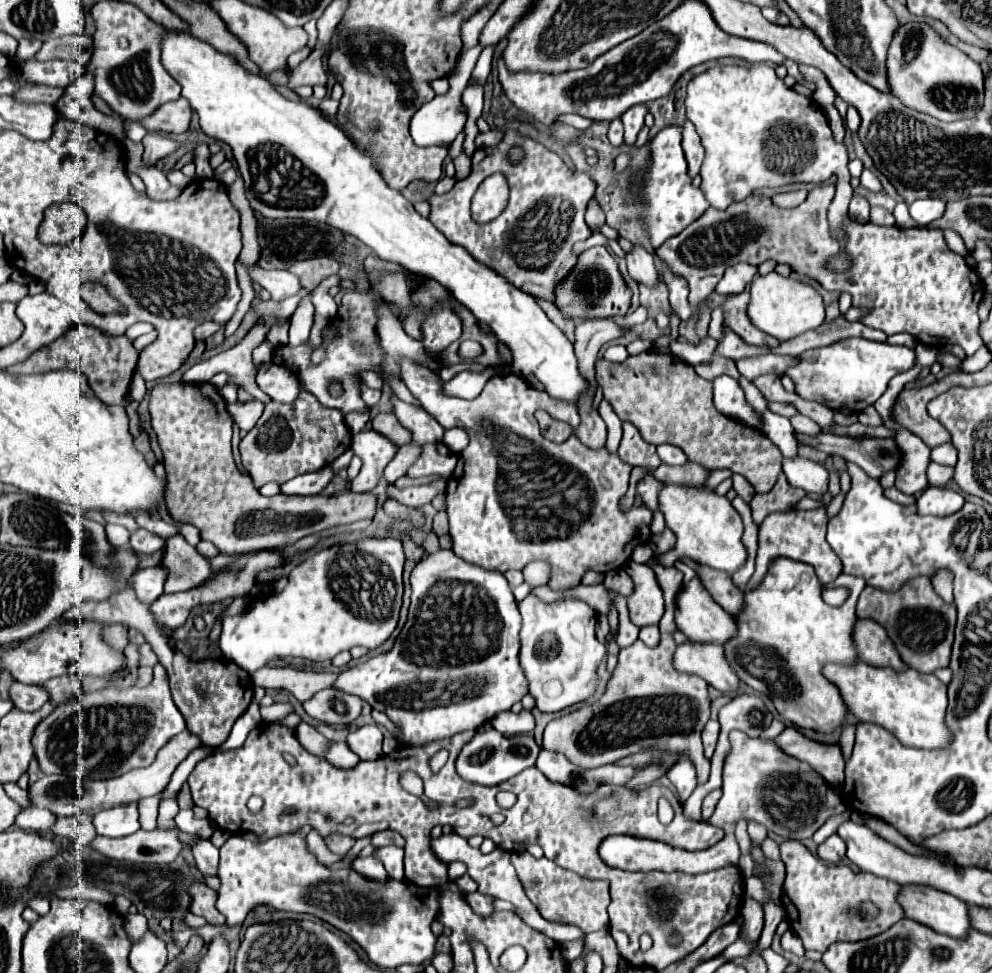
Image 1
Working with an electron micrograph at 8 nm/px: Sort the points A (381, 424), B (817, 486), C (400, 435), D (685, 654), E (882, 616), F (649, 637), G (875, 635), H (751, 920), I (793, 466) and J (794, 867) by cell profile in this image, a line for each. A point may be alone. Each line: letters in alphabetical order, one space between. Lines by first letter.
A C
B I
D
E
F
G
H
J

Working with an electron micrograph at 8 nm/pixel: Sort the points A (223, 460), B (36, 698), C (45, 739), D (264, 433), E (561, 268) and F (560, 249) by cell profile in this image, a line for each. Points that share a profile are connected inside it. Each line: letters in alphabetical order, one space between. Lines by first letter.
A
B
C
D
E F

